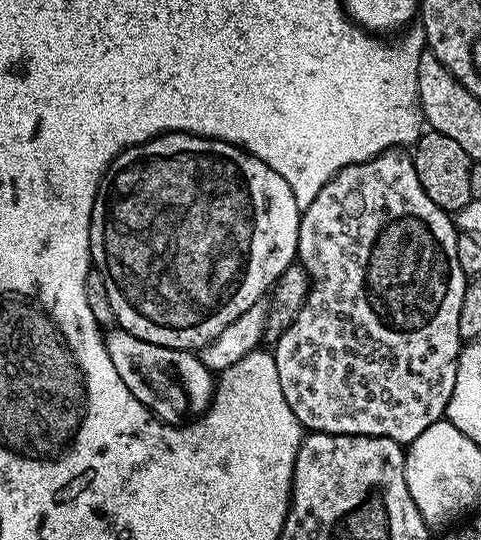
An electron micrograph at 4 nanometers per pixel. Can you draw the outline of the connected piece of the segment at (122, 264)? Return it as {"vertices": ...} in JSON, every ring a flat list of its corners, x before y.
{"vertices":[[164,133,160,137,153,137,151,141,128,147,106,169,102,182,98,185,98,194,90,216,92,265,101,273,104,287,108,287,108,299,112,303,117,328,136,335,136,339,144,339,160,347,201,350,202,346,216,339,216,335,220,335,220,331,224,331,228,323,240,319,240,315,244,315,244,311,248,311,252,303,263,300,271,292,281,273,295,264,298,256,299,216,300,210,288,183,284,183,284,179,276,175,272,167,237,145,214,141,211,137,196,137,193,133]]}

